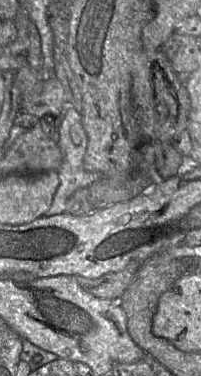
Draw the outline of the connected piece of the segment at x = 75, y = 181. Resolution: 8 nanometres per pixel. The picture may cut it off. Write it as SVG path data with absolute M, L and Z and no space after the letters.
M74 105L66 107L60 125L58 145L62 153L62 162L58 169L60 185L53 198L47 216L66 212L68 198L79 188L86 187L102 176L84 168L83 159L89 143L81 113Z

